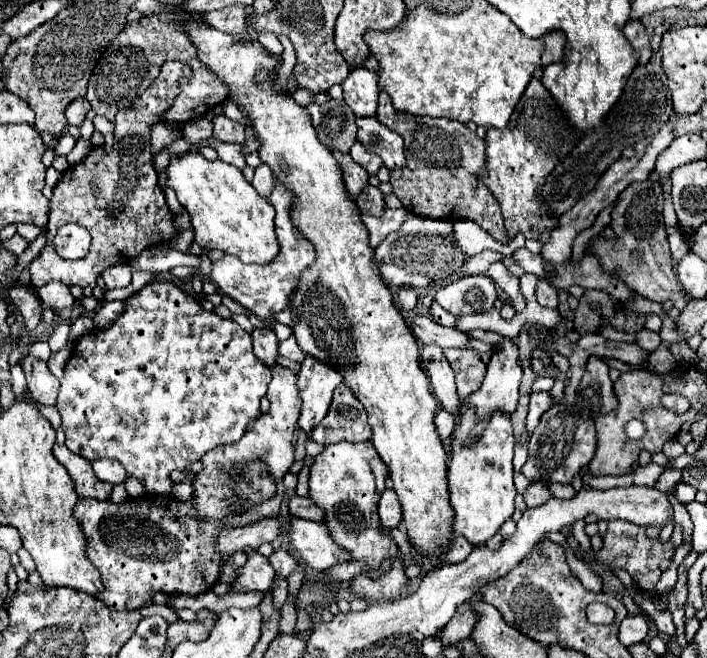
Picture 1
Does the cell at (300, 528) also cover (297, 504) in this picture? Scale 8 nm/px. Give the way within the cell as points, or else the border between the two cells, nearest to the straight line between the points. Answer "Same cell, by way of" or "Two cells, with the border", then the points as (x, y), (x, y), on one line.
Two cells, with the border (291, 516), (301, 517), (302, 519), (309, 519), (325, 523)

